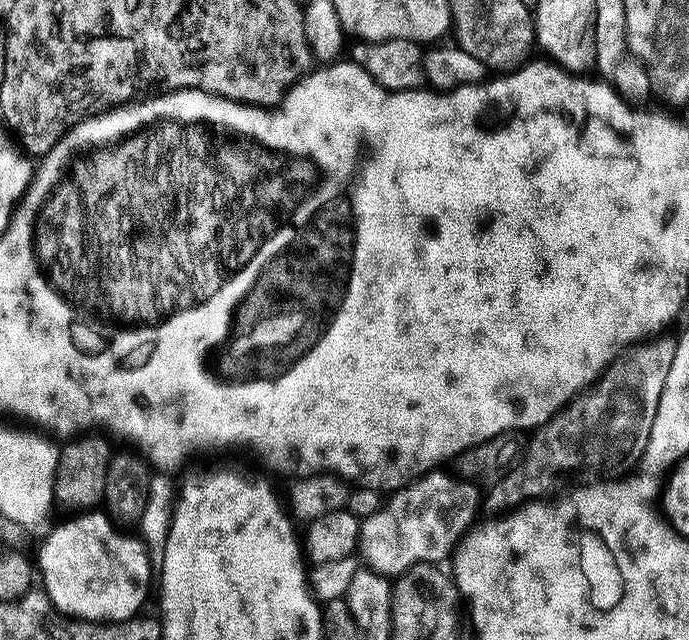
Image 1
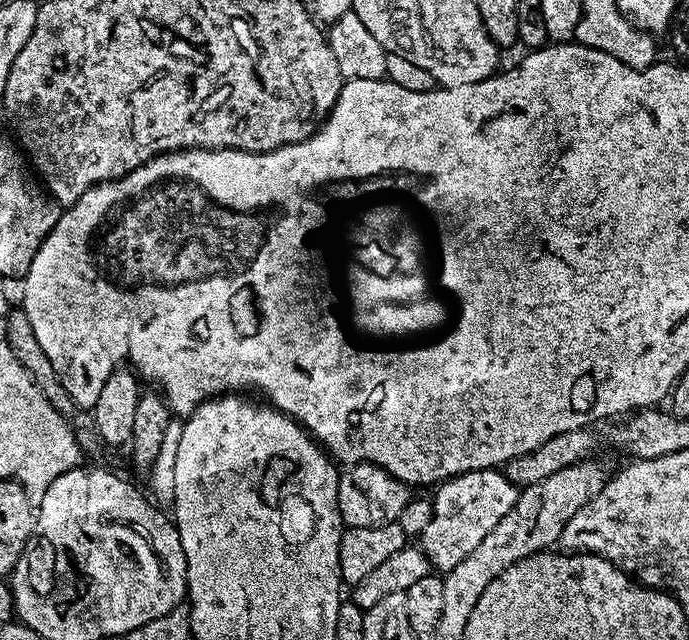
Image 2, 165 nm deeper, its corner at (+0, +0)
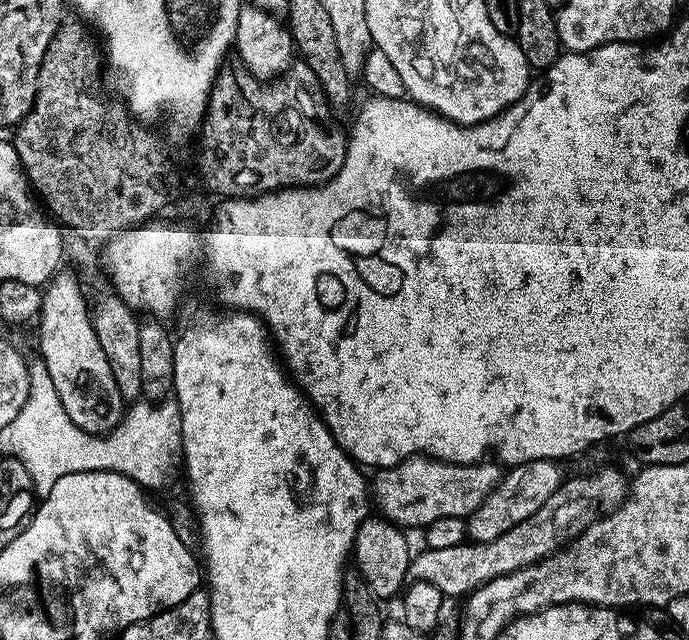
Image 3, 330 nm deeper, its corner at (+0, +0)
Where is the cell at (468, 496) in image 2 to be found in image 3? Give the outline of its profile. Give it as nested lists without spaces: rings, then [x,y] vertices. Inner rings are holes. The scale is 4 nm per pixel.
[[[531,460],[525,464],[517,464],[512,472],[503,477],[496,489],[484,499],[477,512],[473,512],[468,524],[468,532],[471,539],[476,542],[490,542],[506,530],[518,526],[518,522],[526,522],[530,514],[542,510],[552,494],[559,490],[564,483],[565,473],[560,473],[561,465],[554,460]]]

